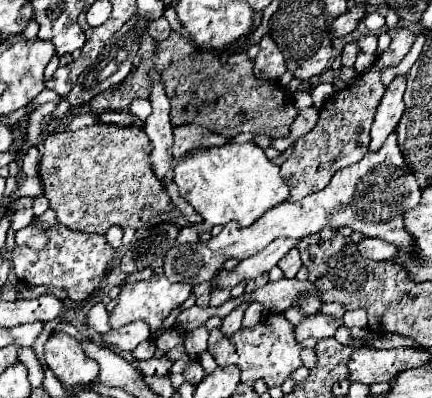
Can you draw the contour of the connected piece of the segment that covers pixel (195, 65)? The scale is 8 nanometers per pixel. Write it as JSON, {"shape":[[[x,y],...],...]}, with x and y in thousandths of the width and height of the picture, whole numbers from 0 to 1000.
{"shape":[[[333,80],[324,101],[322,133],[329,143],[324,171],[306,191],[296,191],[264,236],[241,231],[208,251],[204,271],[218,286],[231,286],[236,276],[287,281],[301,271],[301,256],[310,246],[343,241],[352,216],[343,181],[347,171],[366,171],[384,216],[384,236],[398,256],[394,302],[403,317],[458,312],[514,342],[588,332],[616,337],[630,352],[671,337],[671,312],[690,291],[676,231],[657,221],[648,206],[593,196],[569,131],[542,136],[528,146],[528,161],[514,161],[509,146],[495,146],[486,131],[458,126],[449,111],[440,111],[407,80],[394,80],[394,95],[375,106],[361,106],[343,80]]]}

